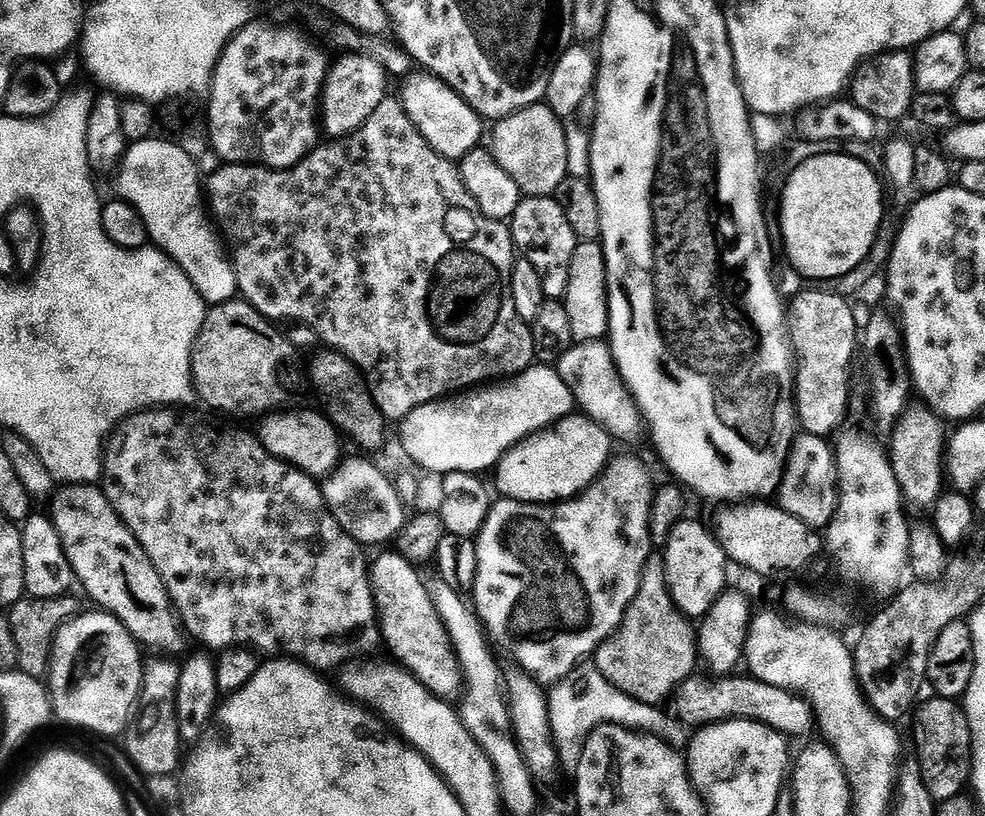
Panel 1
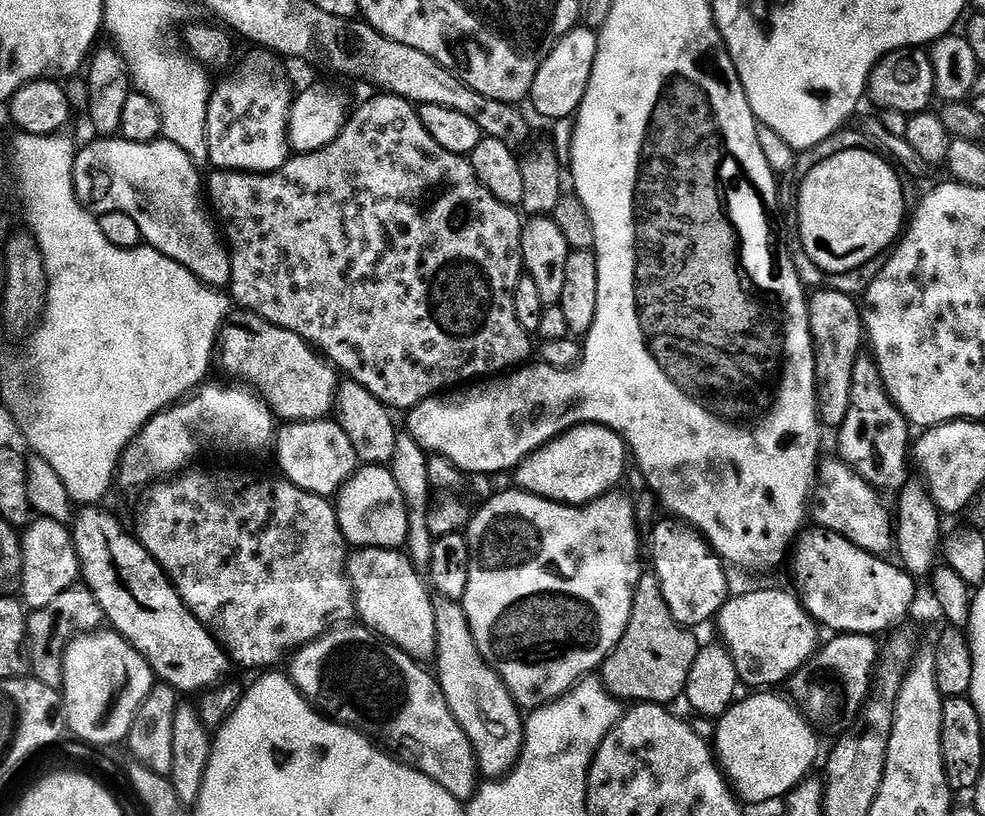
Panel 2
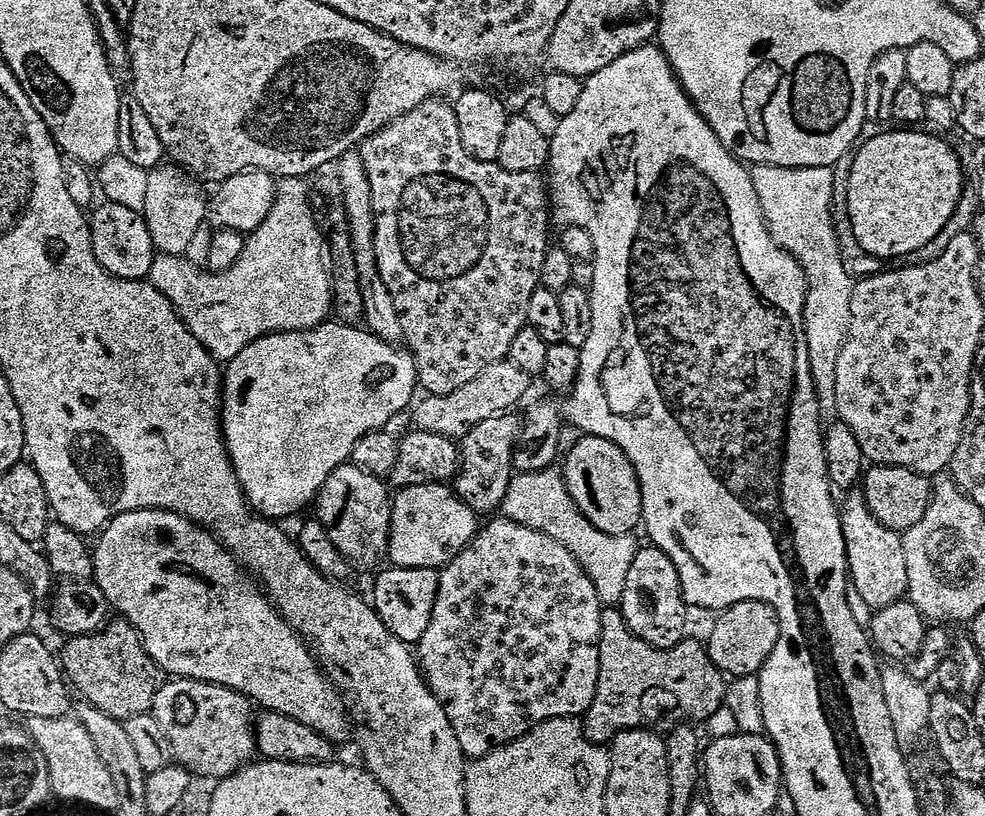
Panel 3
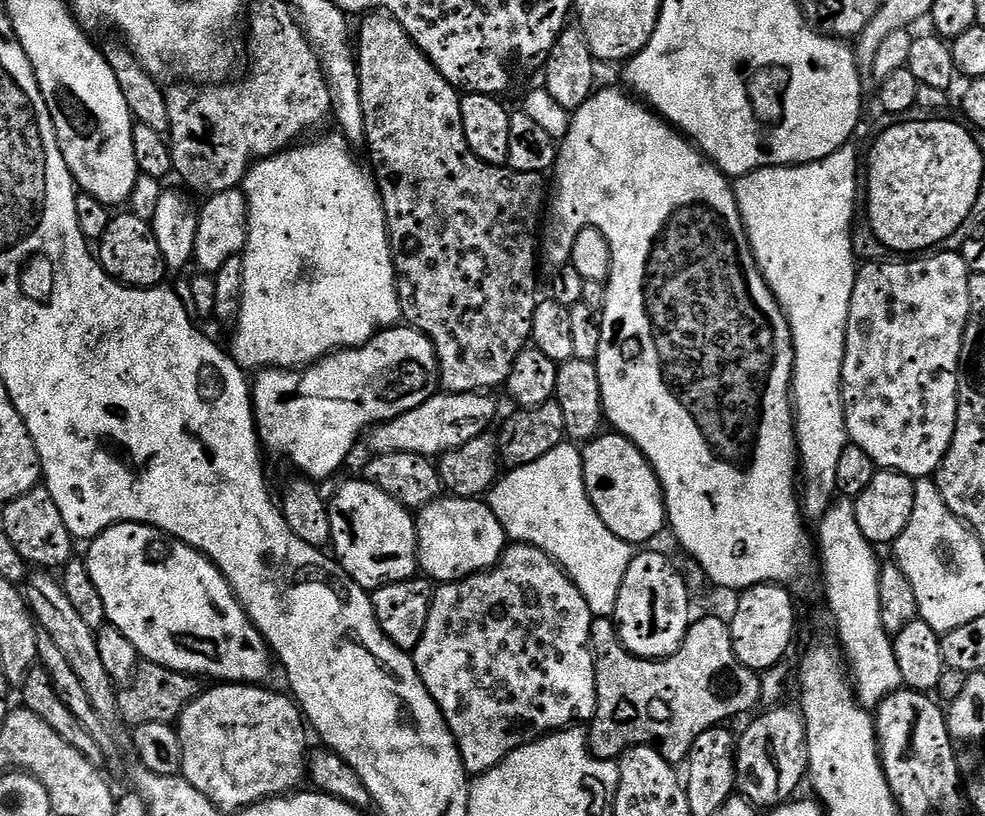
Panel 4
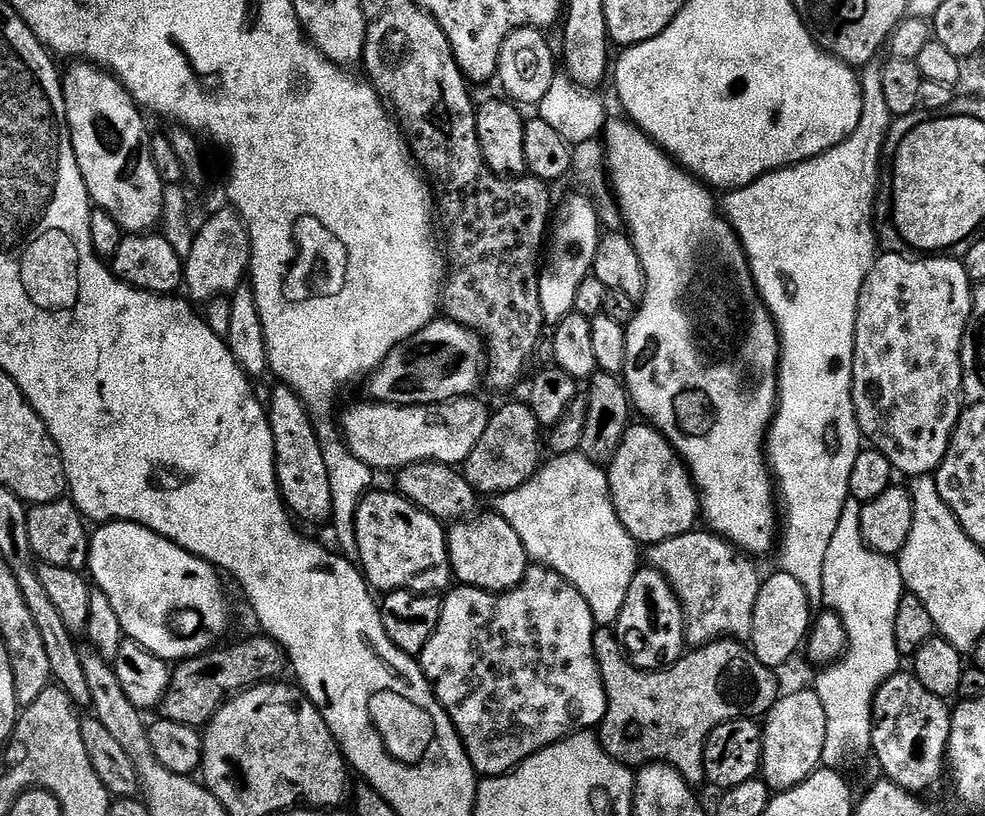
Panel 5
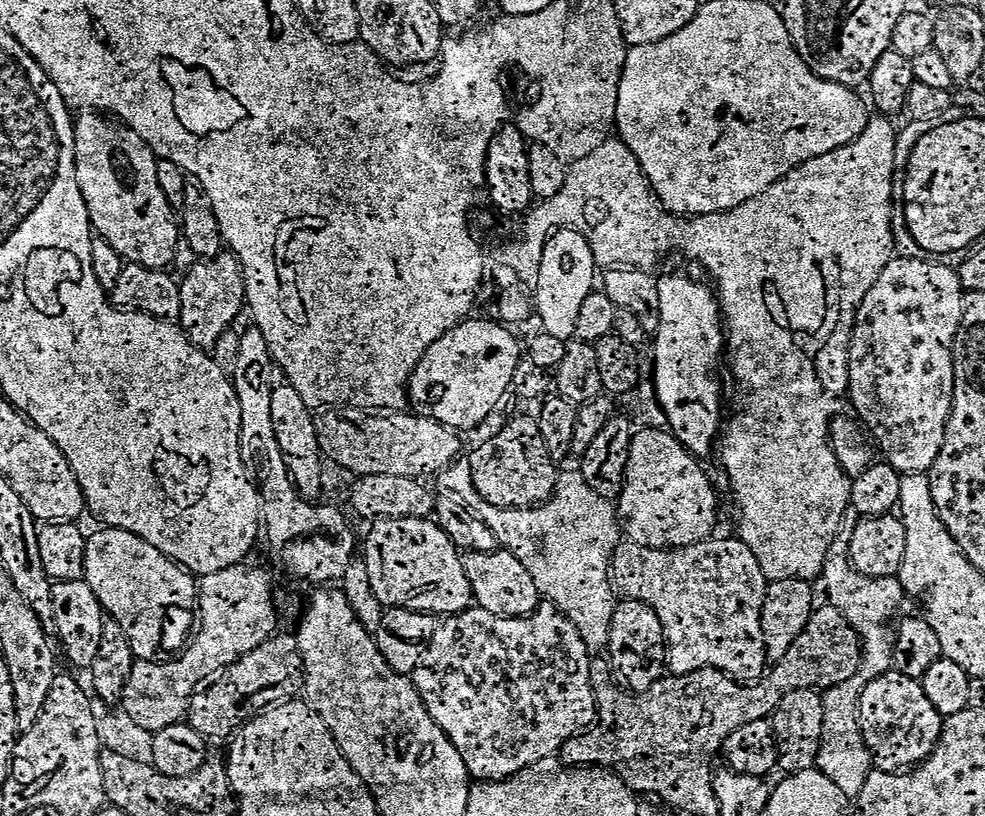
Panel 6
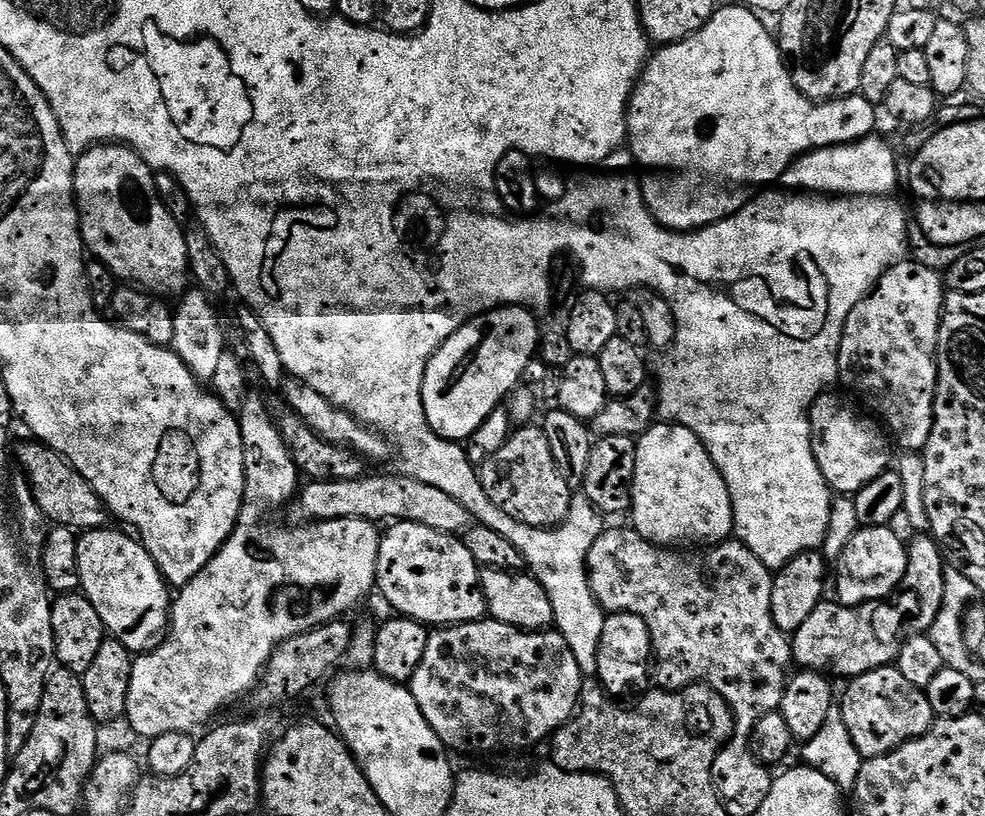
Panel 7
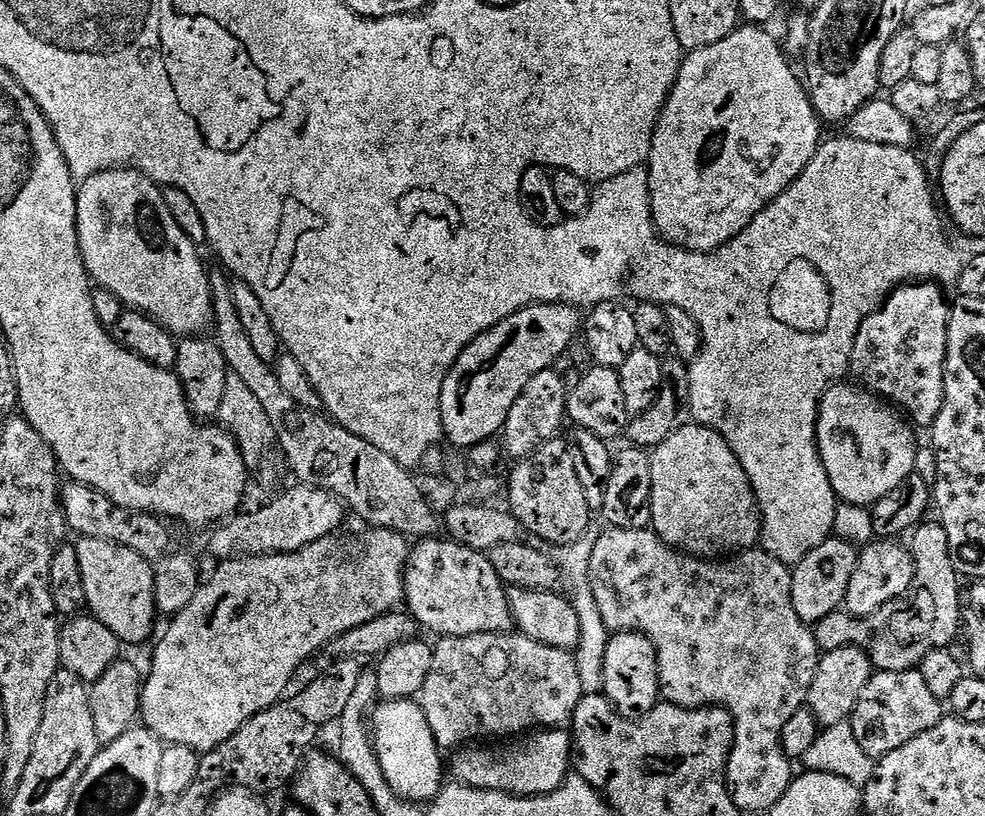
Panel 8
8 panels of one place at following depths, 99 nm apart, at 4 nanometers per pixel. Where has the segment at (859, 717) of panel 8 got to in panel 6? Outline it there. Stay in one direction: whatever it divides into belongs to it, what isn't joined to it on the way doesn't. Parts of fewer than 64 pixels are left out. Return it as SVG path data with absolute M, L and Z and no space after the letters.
M895 670L874 678L874 682L866 686L860 699L860 729L868 751L872 754L872 763L881 772L908 770L921 764L935 750L936 743L940 741L944 721L945 717L940 716L938 710L934 710L934 702L926 698L923 683Z

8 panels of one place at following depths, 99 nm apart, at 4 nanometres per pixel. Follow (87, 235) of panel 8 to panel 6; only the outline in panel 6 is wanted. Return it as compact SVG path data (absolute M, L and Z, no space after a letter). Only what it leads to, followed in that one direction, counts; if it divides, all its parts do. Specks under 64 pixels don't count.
M84 110L75 117L76 130L76 177L82 190L82 198L88 207L95 235L100 236L121 256L121 261L158 268L169 267L168 263L176 256L176 247L182 244L182 233L174 204L168 201L164 188L160 185L158 157L135 130L119 119L108 114Z

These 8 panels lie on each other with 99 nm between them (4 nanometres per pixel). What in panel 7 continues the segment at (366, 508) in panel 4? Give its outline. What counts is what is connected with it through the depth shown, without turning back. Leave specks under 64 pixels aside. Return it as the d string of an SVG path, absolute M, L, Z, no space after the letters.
M409 520L391 525L380 541L380 570L378 592L381 592L401 617L427 622L432 626L469 624L489 615L488 599L484 596L482 568L477 564L459 535L430 530L430 526L415 524Z

